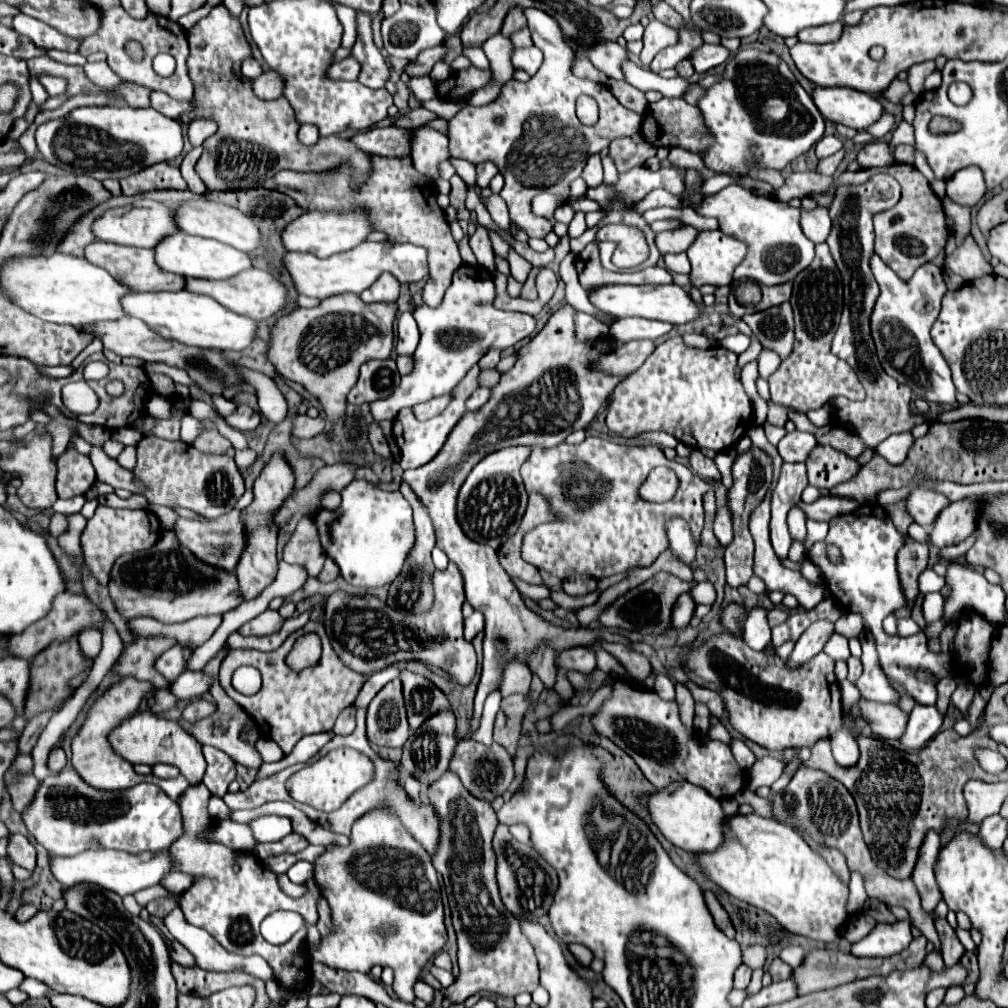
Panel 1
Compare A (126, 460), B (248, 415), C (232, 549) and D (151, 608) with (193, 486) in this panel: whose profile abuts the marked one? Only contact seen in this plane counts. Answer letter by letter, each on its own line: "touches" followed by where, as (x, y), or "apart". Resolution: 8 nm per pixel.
A: touches (135, 458)
B: apart
C: touches (218, 517)
D: touches (161, 505)

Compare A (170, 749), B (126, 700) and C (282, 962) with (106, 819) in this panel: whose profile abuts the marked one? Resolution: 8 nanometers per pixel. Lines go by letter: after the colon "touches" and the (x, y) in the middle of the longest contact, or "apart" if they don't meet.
A: apart
B: touches (123, 789)
C: touches (182, 821)

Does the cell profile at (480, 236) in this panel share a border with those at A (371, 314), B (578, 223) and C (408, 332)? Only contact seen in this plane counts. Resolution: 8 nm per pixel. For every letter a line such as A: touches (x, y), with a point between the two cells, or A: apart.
A: apart
B: apart
C: apart

